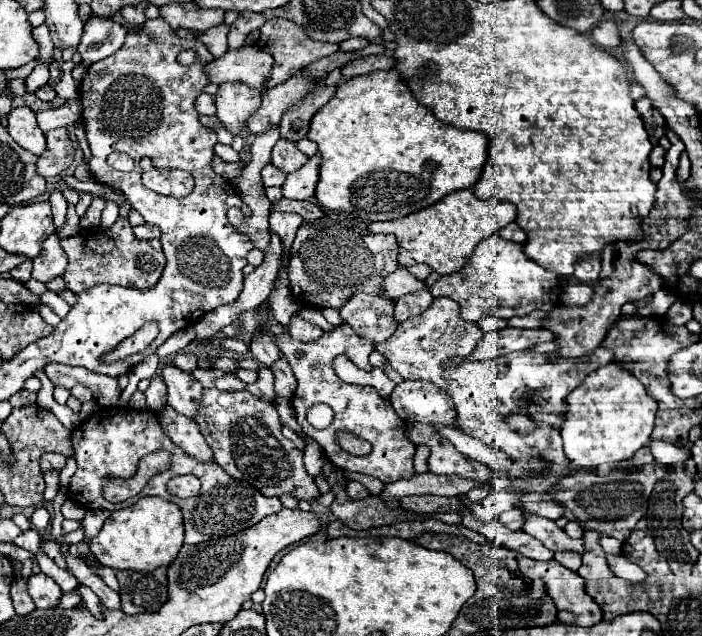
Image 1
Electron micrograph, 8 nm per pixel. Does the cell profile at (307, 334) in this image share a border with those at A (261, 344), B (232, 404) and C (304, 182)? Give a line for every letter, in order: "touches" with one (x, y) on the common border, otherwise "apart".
A: apart
B: apart
C: apart

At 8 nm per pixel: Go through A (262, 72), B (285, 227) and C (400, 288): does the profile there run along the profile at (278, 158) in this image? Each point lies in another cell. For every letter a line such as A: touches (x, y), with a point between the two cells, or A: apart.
A: apart
B: apart
C: apart

